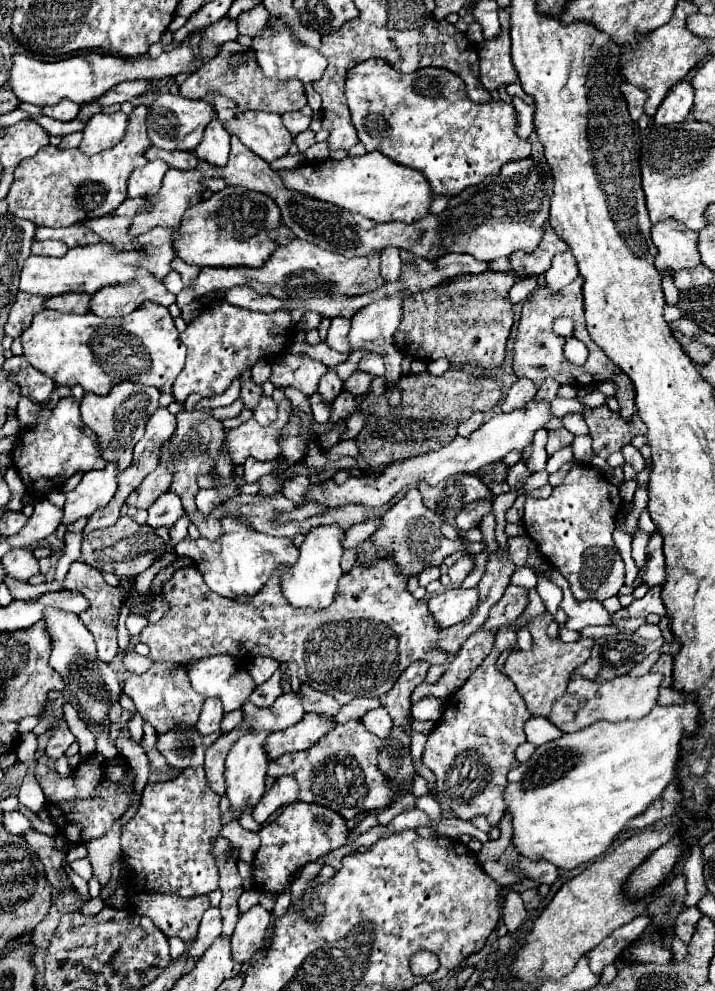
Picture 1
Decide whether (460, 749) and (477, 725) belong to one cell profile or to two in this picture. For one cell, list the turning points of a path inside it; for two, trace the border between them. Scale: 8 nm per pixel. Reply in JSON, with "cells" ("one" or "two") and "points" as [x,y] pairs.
{"cells":"one","points":[[465,725]]}

